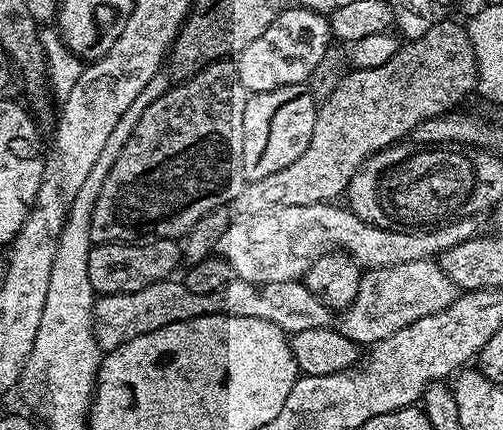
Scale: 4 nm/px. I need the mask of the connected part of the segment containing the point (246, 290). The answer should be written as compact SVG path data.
M237 277L231 279L228 285L216 289L216 293L192 293L185 282L174 283L173 278L163 279L161 283L153 283L136 293L120 293L119 295L104 295L94 301L94 336L103 352L115 351L120 345L132 341L132 337L140 337L144 333L152 333L156 329L164 329L164 325L183 323L205 315L231 315L232 317L260 317L260 321L268 321L282 331L293 333L304 329L320 329L331 326L332 312L325 307L306 287L305 282L293 279L279 283L249 283Z

